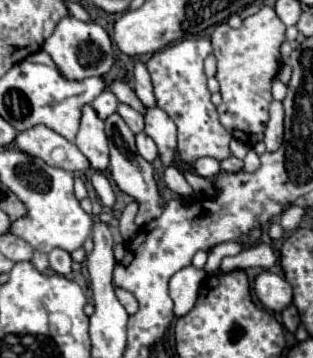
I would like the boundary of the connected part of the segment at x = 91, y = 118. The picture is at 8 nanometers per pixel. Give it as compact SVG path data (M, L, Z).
M83 105L81 111L83 115L75 145L89 159L93 169L105 171L109 165L109 143L105 137L105 125L91 105Z

